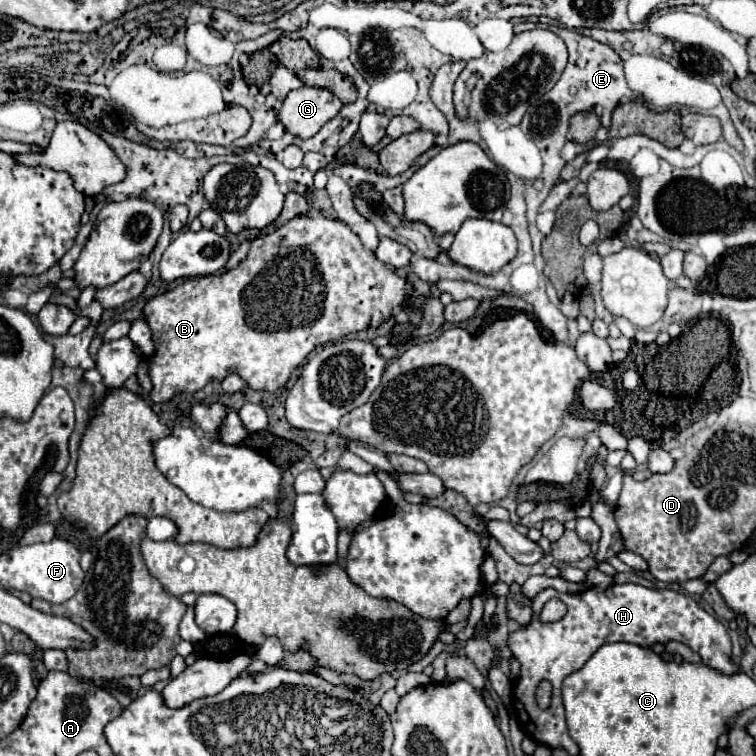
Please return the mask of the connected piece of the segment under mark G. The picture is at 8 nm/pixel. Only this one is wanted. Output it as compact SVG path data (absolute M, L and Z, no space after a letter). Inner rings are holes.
M301 87L291 91L283 99L283 107L277 113L277 119L285 129L301 139L313 137L329 119L341 111L343 103L325 89Z

